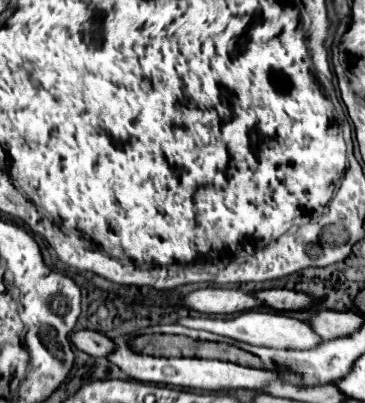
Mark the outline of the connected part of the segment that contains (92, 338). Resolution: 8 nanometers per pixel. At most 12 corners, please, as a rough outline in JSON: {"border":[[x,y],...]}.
{"border":[[76,331],[72,343],[92,357],[108,357],[112,339],[98,331]]}

